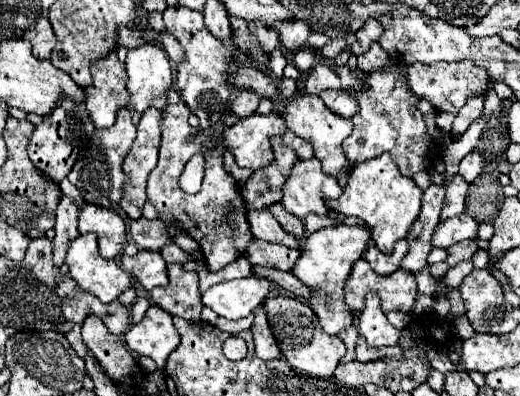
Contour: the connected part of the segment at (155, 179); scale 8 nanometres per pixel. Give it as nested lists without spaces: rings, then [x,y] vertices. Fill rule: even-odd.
[[[172,86],[168,90],[168,104],[162,110],[162,120],[160,120],[162,142],[160,142],[158,164],[148,176],[148,200],[156,206],[160,220],[180,224],[184,228],[184,232],[190,234],[200,244],[204,260],[208,264],[208,270],[216,272],[216,270],[224,268],[226,264],[234,262],[236,258],[240,258],[244,254],[244,250],[248,248],[250,240],[254,240],[254,238],[252,238],[252,232],[248,226],[246,206],[244,206],[240,188],[238,188],[236,180],[224,170],[224,164],[222,164],[224,146],[220,142],[220,134],[224,132],[224,126],[216,124],[214,128],[196,136],[196,140],[188,142],[186,140],[188,134],[194,132],[194,128],[188,126],[188,116],[190,116],[188,106],[184,104],[180,94]],[[208,134],[216,134],[216,144],[220,146],[220,150],[204,150],[204,138],[208,138]],[[198,152],[202,152],[204,160],[206,160],[204,182],[202,182],[202,190],[198,194],[190,196],[180,188],[178,180],[180,180],[180,174],[182,174],[186,162]]]

